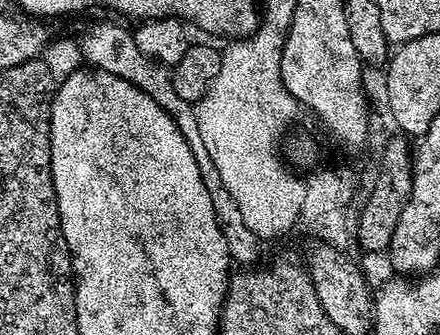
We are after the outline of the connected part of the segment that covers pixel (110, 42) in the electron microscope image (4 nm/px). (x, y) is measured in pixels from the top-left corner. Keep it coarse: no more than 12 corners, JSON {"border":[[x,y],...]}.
{"border":[[96,22],[78,37],[87,65],[136,84],[180,129],[231,261],[253,267],[260,239],[222,184],[195,105],[133,33]]}

